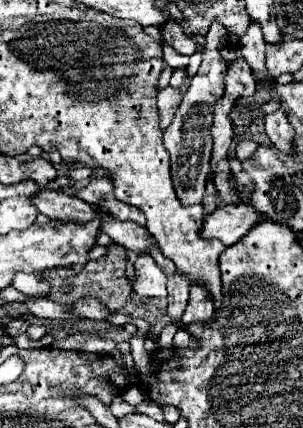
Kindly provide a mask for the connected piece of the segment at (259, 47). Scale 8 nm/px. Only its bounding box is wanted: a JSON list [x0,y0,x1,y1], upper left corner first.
[239,21,267,81]

